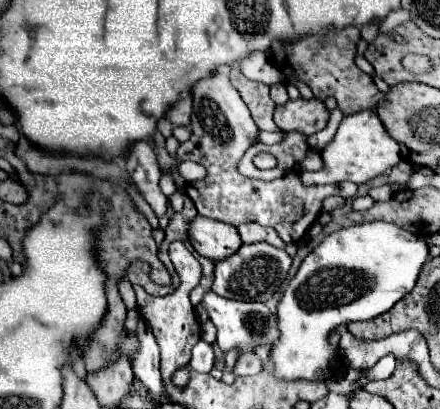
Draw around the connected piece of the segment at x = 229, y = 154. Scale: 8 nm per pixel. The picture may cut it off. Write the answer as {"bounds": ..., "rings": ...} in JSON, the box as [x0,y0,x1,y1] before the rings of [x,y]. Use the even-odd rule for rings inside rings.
{"bounds":[179,65,357,243],"rings":[[[221,65],[213,77],[201,79],[193,87],[193,113],[191,129],[193,135],[187,143],[179,145],[179,161],[195,161],[207,169],[207,175],[199,181],[187,185],[187,195],[195,201],[199,215],[223,221],[239,227],[241,223],[259,223],[273,227],[285,243],[297,243],[307,233],[307,229],[317,221],[323,211],[323,199],[329,195],[345,193],[345,197],[357,195],[355,183],[337,183],[337,185],[318,185],[305,187],[299,173],[287,173],[275,181],[249,179],[239,173],[237,165],[243,153],[259,143],[259,129],[243,103],[239,91],[229,81],[230,67]]]}

